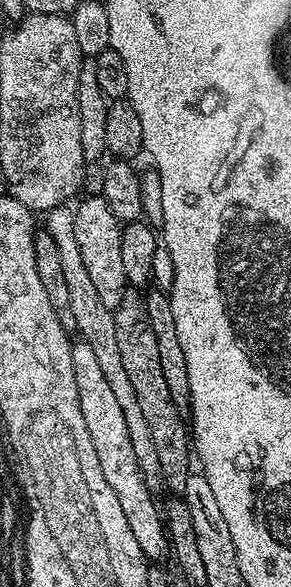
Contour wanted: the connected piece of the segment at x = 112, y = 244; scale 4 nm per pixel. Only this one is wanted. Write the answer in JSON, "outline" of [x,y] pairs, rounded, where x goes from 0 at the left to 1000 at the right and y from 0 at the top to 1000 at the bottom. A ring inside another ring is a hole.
{"outline":[[[292,334],[261,342],[251,354],[258,378],[258,414],[271,419],[271,433],[299,453],[299,467],[354,521],[402,525],[423,514],[430,492],[447,489],[436,467],[423,467],[423,438],[409,405],[416,404],[419,376],[381,365],[381,351],[347,334]]]}

